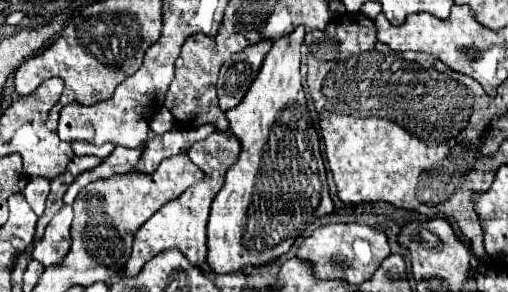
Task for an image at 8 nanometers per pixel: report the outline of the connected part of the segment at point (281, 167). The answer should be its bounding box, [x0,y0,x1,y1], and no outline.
[208,26,334,274]

